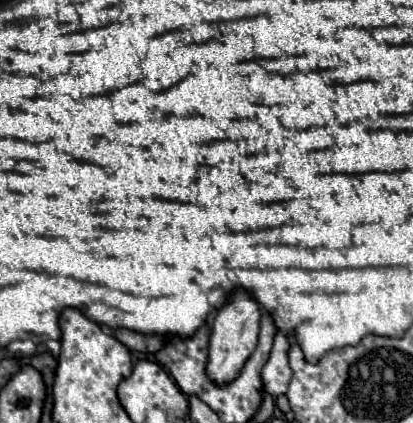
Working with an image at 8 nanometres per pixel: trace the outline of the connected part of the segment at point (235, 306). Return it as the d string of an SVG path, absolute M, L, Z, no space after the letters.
M245 291L233 293L227 305L223 305L217 311L217 317L211 321L211 337L209 337L209 361L207 361L209 381L213 381L215 385L227 385L229 381L237 379L245 361L257 347L259 319L261 319L261 307Z

